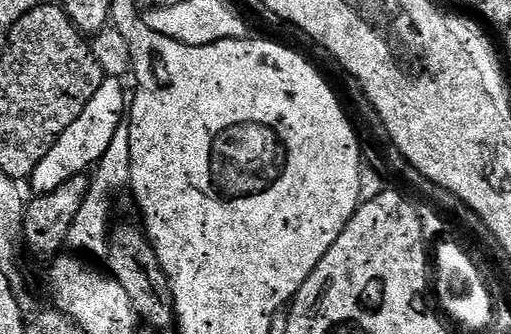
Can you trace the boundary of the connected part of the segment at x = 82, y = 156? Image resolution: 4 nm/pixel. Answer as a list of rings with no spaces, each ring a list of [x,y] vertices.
[[[107,76],[102,81],[100,89],[96,91],[92,100],[88,101],[84,112],[60,135],[56,144],[33,171],[30,187],[35,194],[50,194],[64,185],[65,181],[85,174],[97,166],[112,143],[112,138],[121,132],[121,121],[128,113],[125,105],[126,85],[124,83],[121,78],[111,76]]]

